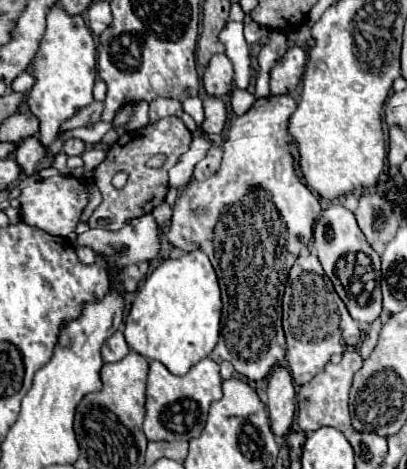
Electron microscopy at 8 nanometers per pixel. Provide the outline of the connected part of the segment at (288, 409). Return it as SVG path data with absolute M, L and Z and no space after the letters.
M278 365L268 375L268 419L276 437L284 437L290 431L296 409L296 389L286 367Z

